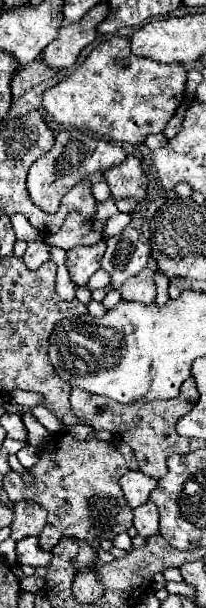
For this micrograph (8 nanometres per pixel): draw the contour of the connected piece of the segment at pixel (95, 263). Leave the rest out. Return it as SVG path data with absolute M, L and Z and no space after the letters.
M99 241L93 247L79 247L67 251L67 269L75 285L87 287L89 277L101 269L103 253L105 253L105 241Z

